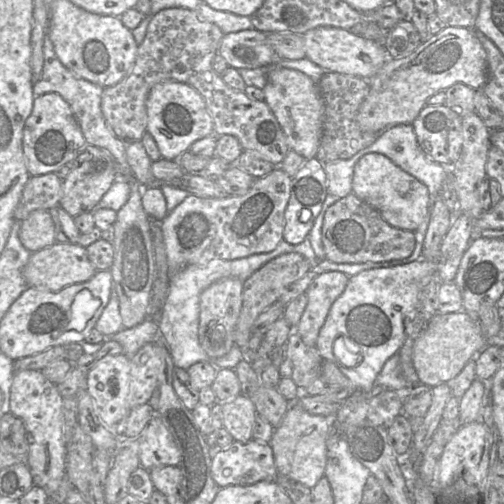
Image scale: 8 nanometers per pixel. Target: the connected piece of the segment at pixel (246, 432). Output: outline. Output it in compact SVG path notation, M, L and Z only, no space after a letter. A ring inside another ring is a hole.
M243 394L222 403L223 427L235 441L247 443L251 439L257 416L253 401Z

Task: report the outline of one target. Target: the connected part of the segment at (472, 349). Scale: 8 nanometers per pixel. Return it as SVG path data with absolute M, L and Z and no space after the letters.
M464 310L437 313L415 340L412 361L421 384L435 387L454 379L467 362L487 346L480 323Z

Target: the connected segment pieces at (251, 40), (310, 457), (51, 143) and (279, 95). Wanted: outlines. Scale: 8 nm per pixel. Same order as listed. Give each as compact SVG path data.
M257 29L224 34L218 53L235 69L266 67L282 60L272 49L266 34Z
M291 403L281 423L275 428L269 442L278 473L312 489L324 477L328 452L326 438L333 422L334 417L313 415L297 403Z
M58 93L35 96L33 109L23 130L23 152L30 176L57 172L76 158L87 144L70 105Z
M283 67L272 68L262 89L265 102L281 126L289 147L306 160L316 157L323 132L325 101L319 86L306 74Z

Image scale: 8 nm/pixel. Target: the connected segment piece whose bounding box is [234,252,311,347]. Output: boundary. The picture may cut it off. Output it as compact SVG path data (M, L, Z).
M290 252L267 262L243 283L242 308L234 330L234 343L245 347L251 337L251 327L260 313L276 303L284 290L311 270L309 261L299 253Z

